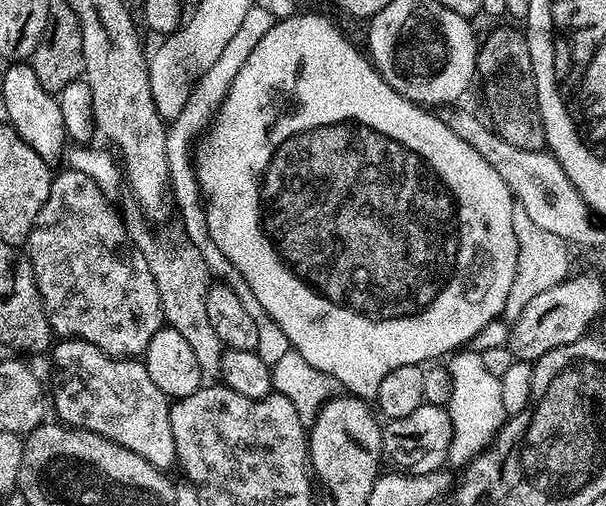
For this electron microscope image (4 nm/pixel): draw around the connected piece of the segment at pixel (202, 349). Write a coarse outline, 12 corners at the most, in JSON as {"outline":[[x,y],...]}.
{"outline":[[139,209],[129,239],[146,257],[164,323],[190,341],[201,380],[219,380],[226,348],[206,314],[208,263],[167,247]]}

